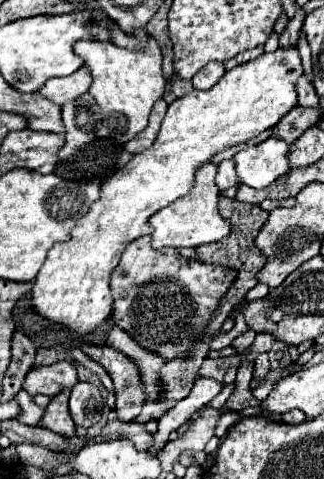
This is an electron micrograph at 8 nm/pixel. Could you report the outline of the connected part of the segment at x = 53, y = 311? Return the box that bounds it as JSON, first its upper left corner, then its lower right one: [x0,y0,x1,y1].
[31,46,303,334]

